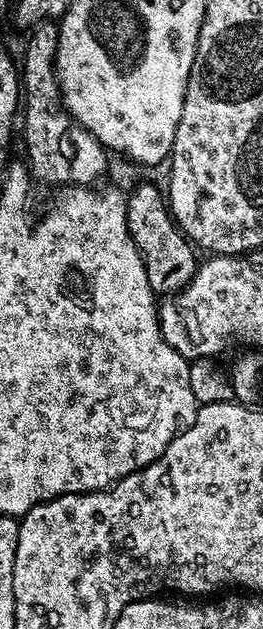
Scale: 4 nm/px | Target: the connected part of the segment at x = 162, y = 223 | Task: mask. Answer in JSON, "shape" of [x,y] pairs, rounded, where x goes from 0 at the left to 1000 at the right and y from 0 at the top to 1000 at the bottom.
{"shape":[[[536,291],[483,310],[483,355],[490,369],[544,409],[559,440],[582,445],[586,458],[612,466],[688,463],[741,440],[757,423],[753,401],[719,385],[703,369],[673,359],[673,351],[646,335],[631,312],[582,291]]]}

